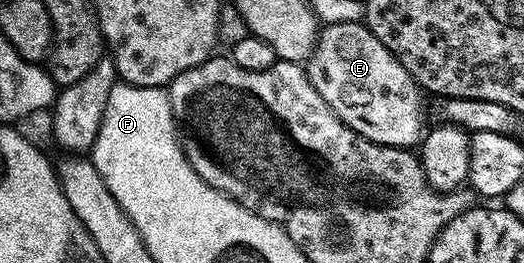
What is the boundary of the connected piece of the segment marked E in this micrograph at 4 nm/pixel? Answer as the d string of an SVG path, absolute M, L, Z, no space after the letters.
M358 21L324 24L320 28L319 39L315 42L315 50L305 62L305 68L309 83L317 87L317 95L321 95L321 99L329 103L333 115L357 131L357 135L378 145L392 145L398 149L420 144L425 132L422 113L424 94L409 71L401 67L399 60L387 50L387 45L381 43L381 39L377 39L377 35L373 35L366 24Z

